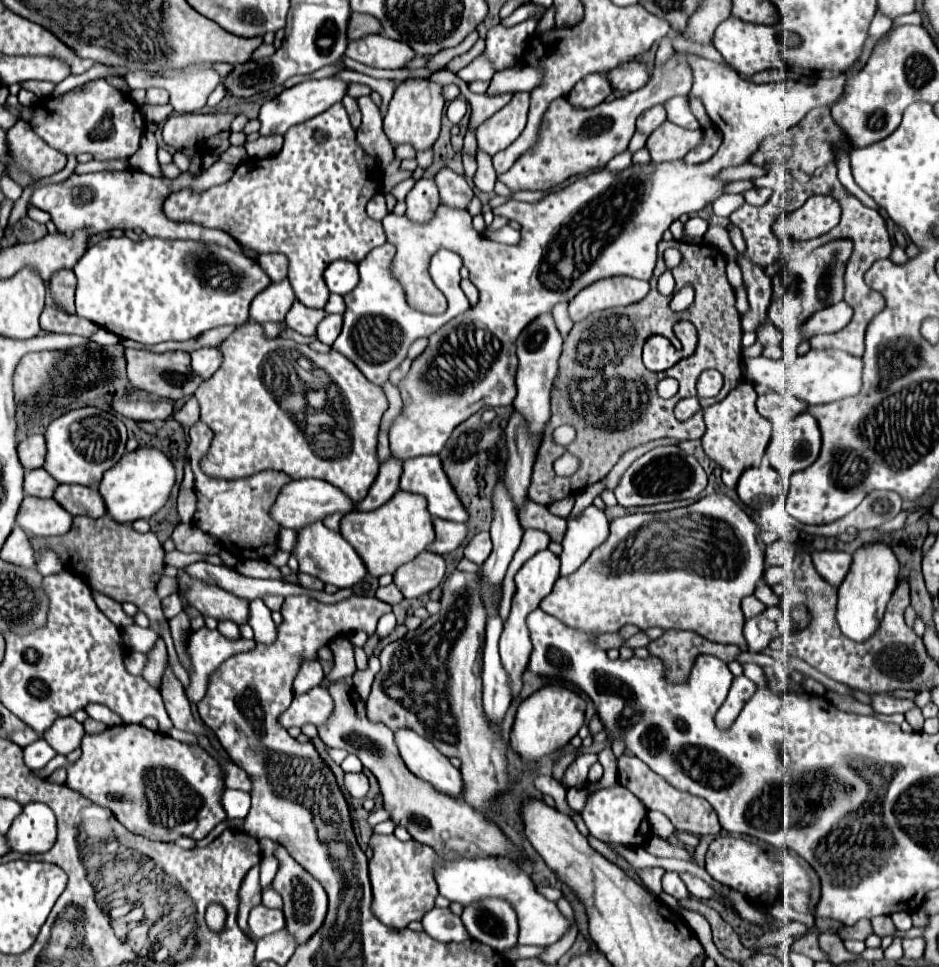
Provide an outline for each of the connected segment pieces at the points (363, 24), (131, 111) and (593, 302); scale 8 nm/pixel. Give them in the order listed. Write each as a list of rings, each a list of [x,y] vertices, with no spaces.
[[[353,12],[351,20],[349,20],[349,40],[359,40],[367,34],[381,34],[381,24],[379,20],[375,20],[369,14],[357,14]]]
[[[91,80],[81,88],[69,90],[61,96],[39,100],[33,106],[31,128],[49,146],[65,154],[89,152],[95,160],[129,158],[137,152],[139,140],[145,130],[145,120],[139,108],[129,100],[127,94],[113,88],[107,80]]]
[[[627,276],[599,280],[581,290],[569,304],[569,316],[573,322],[587,318],[589,314],[613,306],[627,306],[639,302],[649,292],[649,282]]]

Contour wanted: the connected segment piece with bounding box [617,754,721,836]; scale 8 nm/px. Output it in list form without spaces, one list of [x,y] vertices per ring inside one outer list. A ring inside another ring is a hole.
[[[623,754],[617,760],[617,768],[619,768],[619,784],[625,786],[627,790],[631,790],[645,806],[647,810],[659,810],[663,812],[675,826],[675,830],[679,832],[689,832],[689,834],[719,834],[721,832],[721,824],[717,820],[717,812],[711,808],[711,804],[699,796],[693,796],[689,792],[679,792],[677,788],[673,788],[671,784],[667,784],[667,780],[663,780],[659,774],[651,772],[651,768],[647,768],[647,764],[643,764],[641,760],[637,760],[635,756]]]

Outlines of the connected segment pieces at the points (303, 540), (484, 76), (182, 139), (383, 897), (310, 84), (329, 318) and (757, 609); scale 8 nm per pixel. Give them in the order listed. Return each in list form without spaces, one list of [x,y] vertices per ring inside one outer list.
[[[315,522],[315,524],[299,530],[299,538],[297,538],[297,546],[295,546],[293,554],[299,560],[299,572],[317,576],[325,584],[333,584],[337,588],[355,588],[355,586],[363,584],[367,578],[367,568],[365,568],[363,560],[359,558],[359,554],[355,552],[355,548],[341,534],[325,528],[323,522],[319,522],[319,524]]]
[[[485,56],[475,58],[469,66],[465,66],[463,70],[457,72],[457,76],[459,76],[461,80],[465,80],[467,84],[471,84],[471,82],[475,82],[475,80],[491,82],[493,74],[495,74],[495,70],[493,70],[493,66],[489,64],[489,60],[485,60]]]
[[[173,114],[163,126],[163,140],[175,150],[191,156],[191,172],[199,174],[209,168],[221,152],[229,148],[229,124],[235,114]]]
[[[371,836],[373,858],[369,860],[369,878],[373,886],[373,912],[375,916],[395,930],[407,928],[409,922],[421,920],[431,908],[433,900],[439,894],[433,878],[433,864],[437,854],[433,848],[419,844],[415,840],[399,842],[391,836]]]
[[[335,76],[323,78],[323,80],[305,80],[305,82],[289,88],[289,90],[283,90],[277,98],[273,98],[261,106],[261,112],[259,112],[261,130],[259,130],[259,134],[261,136],[271,136],[271,134],[283,136],[291,126],[297,126],[299,122],[305,122],[305,120],[321,114],[323,110],[327,110],[335,102],[341,102],[345,92],[347,92],[347,84]]]
[[[327,314],[319,328],[317,328],[317,338],[323,342],[323,344],[333,344],[341,332],[341,326],[343,326],[343,316],[341,314]]]
[[[747,596],[747,598],[743,598],[741,608],[743,608],[745,618],[755,618],[755,616],[759,616],[767,606],[765,606],[763,602],[759,602],[755,596]]]

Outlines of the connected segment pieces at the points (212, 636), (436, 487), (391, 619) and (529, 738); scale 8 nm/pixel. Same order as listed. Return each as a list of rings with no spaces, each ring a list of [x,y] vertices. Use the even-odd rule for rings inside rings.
[[[201,628],[187,638],[187,652],[193,662],[191,684],[185,690],[190,702],[198,703],[207,692],[209,676],[215,674],[215,668],[223,664],[223,660],[239,654],[249,652],[255,646],[254,640],[237,638],[229,640],[219,630]]]
[[[419,456],[403,462],[401,490],[423,494],[429,502],[433,518],[445,518],[453,522],[467,522],[469,512],[463,508],[455,488],[443,472],[439,456]]]
[[[389,612],[389,614],[385,614],[385,616],[379,620],[375,634],[377,634],[379,640],[383,640],[383,638],[389,636],[393,630],[395,630],[395,616],[393,616],[393,612]]]
[[[545,686],[519,704],[511,730],[511,748],[527,764],[537,764],[541,758],[559,752],[577,736],[585,718],[585,702],[575,692],[561,686]]]

